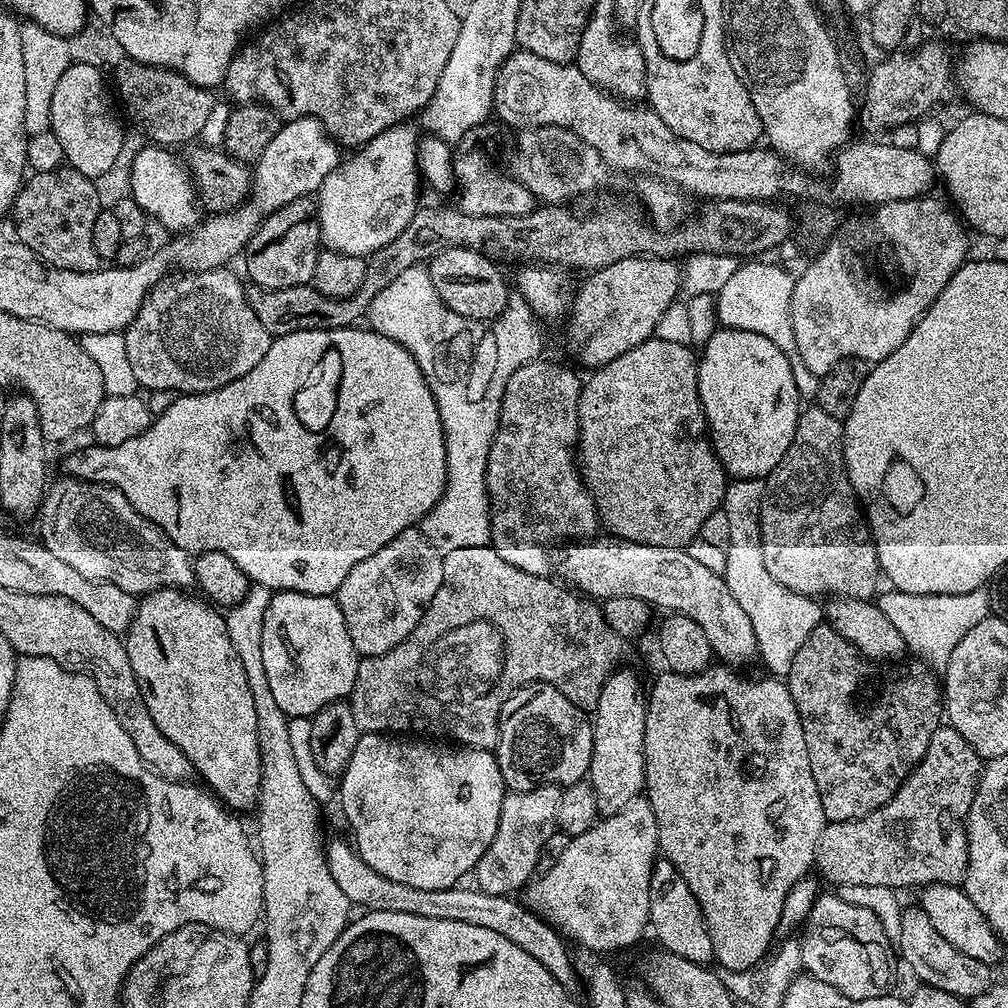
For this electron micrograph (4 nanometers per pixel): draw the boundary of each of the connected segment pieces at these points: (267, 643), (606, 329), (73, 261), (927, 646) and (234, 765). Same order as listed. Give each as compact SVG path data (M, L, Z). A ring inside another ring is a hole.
M277 591L270 598L266 618L262 618L262 662L274 699L289 718L311 718L318 710L351 697L360 661L343 612L332 596Z
M655 256L622 258L622 262L614 262L614 266L600 268L591 273L587 279L584 285L581 283L577 287L566 323L568 323L568 348L576 355L577 362L585 364L588 370L600 368L606 362L614 362L618 354L626 354L626 350L634 350L634 346L653 339L656 335L658 318L666 314L671 304L677 303L682 292L681 265L676 260L658 260Z
M61 166L49 172L35 172L25 179L20 193L16 196L16 203L12 205L10 220L16 223L15 239L21 240L45 264L62 270L75 272L95 272L101 267L102 261L94 250L94 218L102 210L95 193L93 179L83 176L78 170L69 166Z
M984 588L970 590L966 594L906 594L887 591L881 591L878 596L882 614L886 614L894 630L902 634L905 649L909 653L912 651L924 663L921 665L932 670L944 669L950 662L950 654L954 654L954 646L958 646L963 636L990 614L988 594Z
M163 588L143 597L137 603L134 622L128 627L124 649L130 658L130 666L134 666L134 678L138 682L140 693L146 702L146 710L150 710L150 718L154 718L154 726L158 726L158 730L162 730L162 734L166 734L166 738L170 738L170 742L174 742L174 746L178 746L178 750L182 750L195 768L195 775L199 778L201 776L205 780L203 783L229 809L240 813L246 811L247 808L255 809L259 798L260 747L258 746L258 717L254 714L254 698L250 694L250 682L246 682L246 670L242 670L242 662L238 659L238 650L234 650L234 642L230 642L230 634L226 634L224 616L209 601L199 595L191 596L192 594L188 590Z

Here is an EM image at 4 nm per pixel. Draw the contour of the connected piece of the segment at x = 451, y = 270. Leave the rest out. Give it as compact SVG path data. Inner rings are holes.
M447 248L432 257L427 265L434 290L438 290L438 298L442 298L442 302L446 302L454 314L481 322L496 319L508 305L510 284L504 281L499 267L501 265L492 257L474 248Z

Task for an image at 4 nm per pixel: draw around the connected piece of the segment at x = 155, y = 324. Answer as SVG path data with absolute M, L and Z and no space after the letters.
M227 267L211 268L205 272L189 272L177 275L177 280L165 278L148 293L138 314L123 331L124 341L126 342L126 359L130 362L130 367L134 370L136 383L141 389L149 388L152 392L172 392L171 394L213 392L238 378L242 378L242 374L250 374L250 370L254 370L254 366L258 366L258 362L262 362L262 357L265 356L266 350L270 350L274 337L272 333L266 330L266 326L262 326L262 322L258 322L258 314L254 314L254 310L250 306L245 285L240 285L239 278L228 271Z

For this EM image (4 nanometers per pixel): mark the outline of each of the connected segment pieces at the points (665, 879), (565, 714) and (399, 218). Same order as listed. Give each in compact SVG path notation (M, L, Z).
M663 858L657 859L650 878L650 932L660 939L659 947L666 952L678 954L690 962L707 965L713 959L712 943L706 926L706 918L698 906L698 898L686 886L686 878L678 874L674 865Z
M523 684L509 698L507 711L500 717L500 741L496 743L494 755L502 770L505 789L525 792L540 788L544 784L567 786L579 784L588 775L592 757L592 720L585 709L578 707L566 694L549 684Z
M408 126L387 128L326 178L318 193L320 238L325 249L367 258L386 242L394 242L414 218L421 203L420 184L422 188L416 158L418 136L404 127Z

